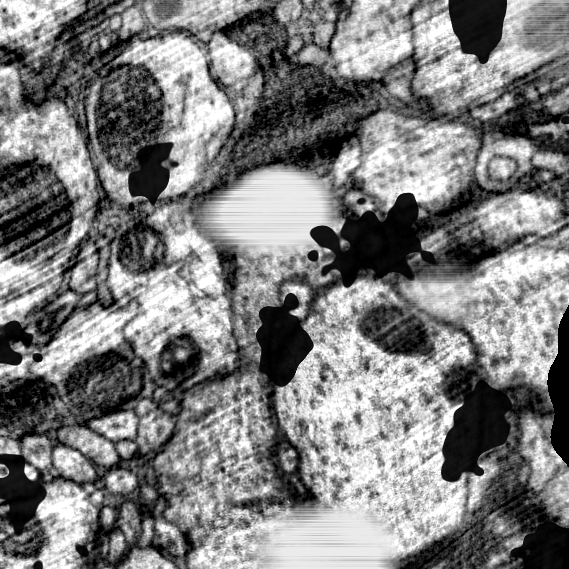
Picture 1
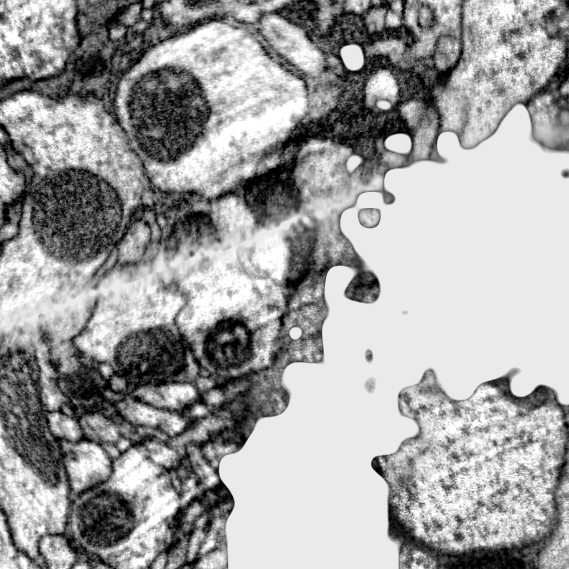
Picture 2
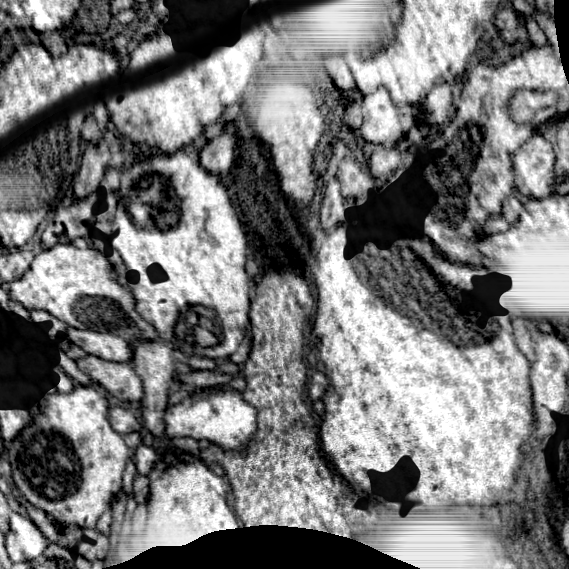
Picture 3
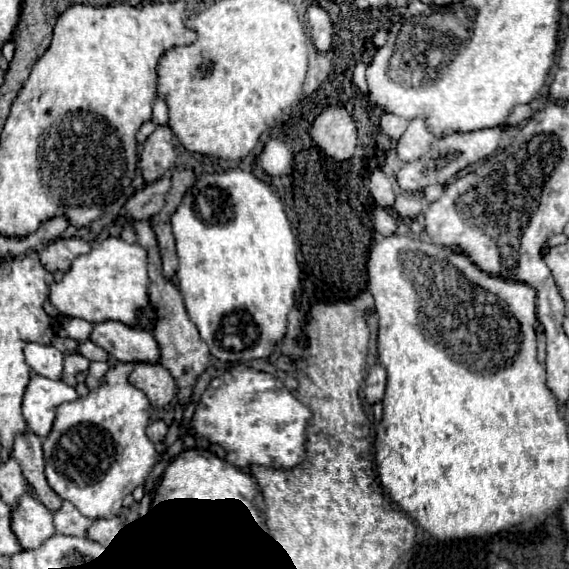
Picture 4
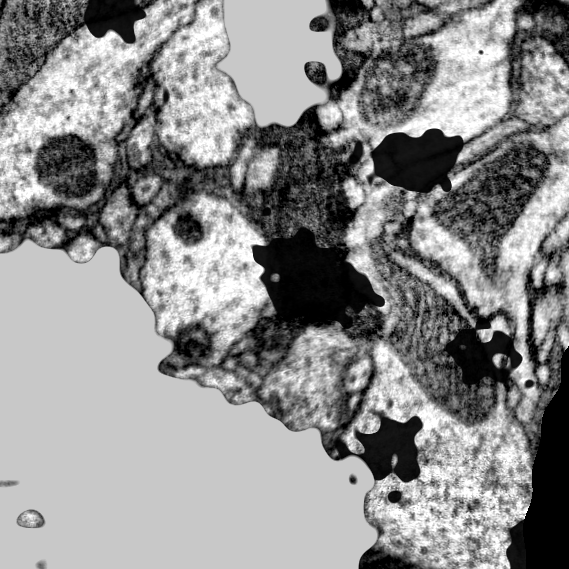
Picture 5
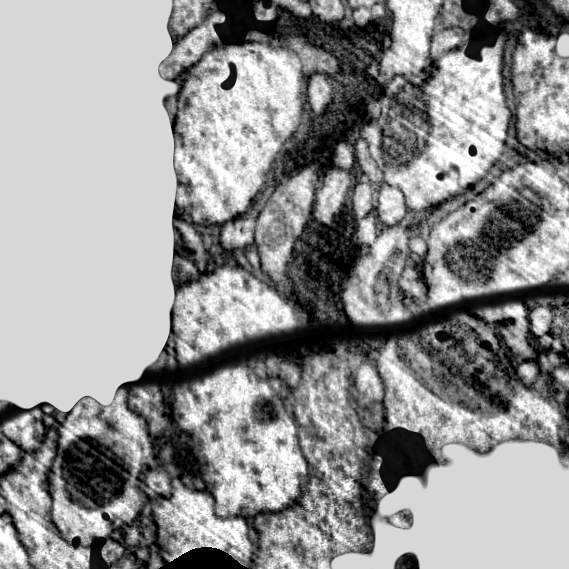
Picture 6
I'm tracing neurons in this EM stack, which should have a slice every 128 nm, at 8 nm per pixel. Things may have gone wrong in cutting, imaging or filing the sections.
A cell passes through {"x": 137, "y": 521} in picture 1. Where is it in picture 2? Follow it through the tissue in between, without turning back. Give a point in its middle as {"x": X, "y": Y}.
{"x": 209, "y": 477}

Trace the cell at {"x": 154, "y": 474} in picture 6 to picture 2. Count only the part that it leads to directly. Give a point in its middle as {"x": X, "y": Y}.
{"x": 161, "y": 454}

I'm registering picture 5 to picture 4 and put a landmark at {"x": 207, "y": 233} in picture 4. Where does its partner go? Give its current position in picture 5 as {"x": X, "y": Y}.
{"x": 177, "y": 246}

